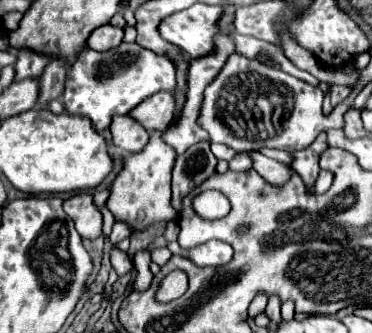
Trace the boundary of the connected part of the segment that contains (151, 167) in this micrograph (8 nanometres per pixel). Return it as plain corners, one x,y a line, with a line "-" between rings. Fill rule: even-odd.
160,131
150,133
150,141
140,153
128,155
124,159
124,169
116,175
106,207
112,211
114,221
126,223
132,231
144,231
152,223
172,221
176,211
170,203
170,171
177,153
160,139

